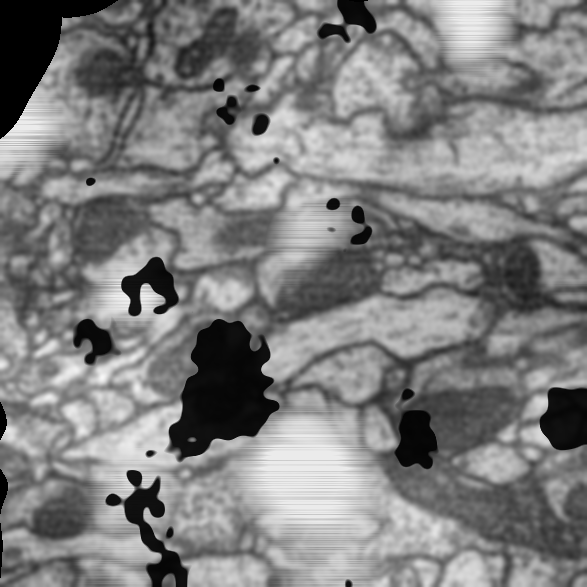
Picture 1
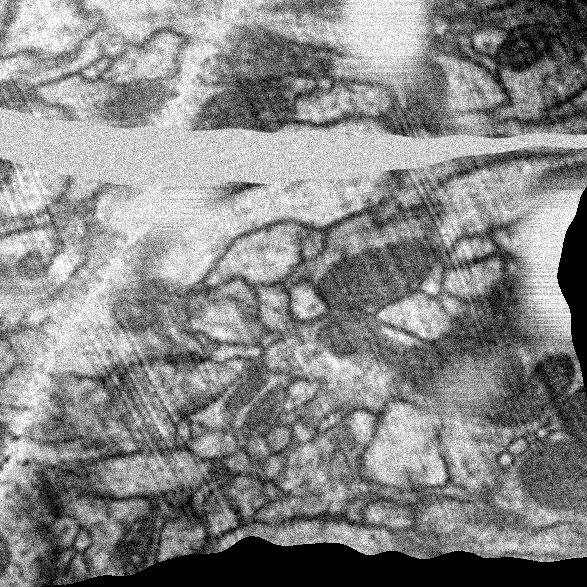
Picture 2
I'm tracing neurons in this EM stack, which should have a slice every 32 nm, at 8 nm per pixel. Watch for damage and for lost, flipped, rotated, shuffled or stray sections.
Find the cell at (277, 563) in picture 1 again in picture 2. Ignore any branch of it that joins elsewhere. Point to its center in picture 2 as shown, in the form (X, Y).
(212, 445)

